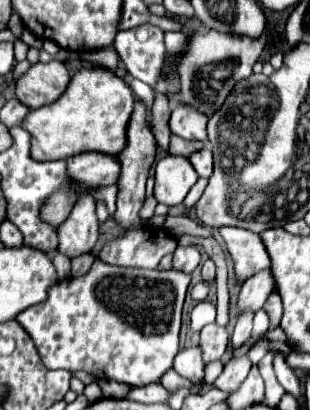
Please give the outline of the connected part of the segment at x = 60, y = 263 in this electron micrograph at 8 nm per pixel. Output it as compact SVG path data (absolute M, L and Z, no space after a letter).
M57 252L57 254L53 256L53 264L55 264L55 270L57 270L57 278L59 278L59 282L69 280L69 268L71 268L71 260L69 260L69 258L65 258L65 254Z

